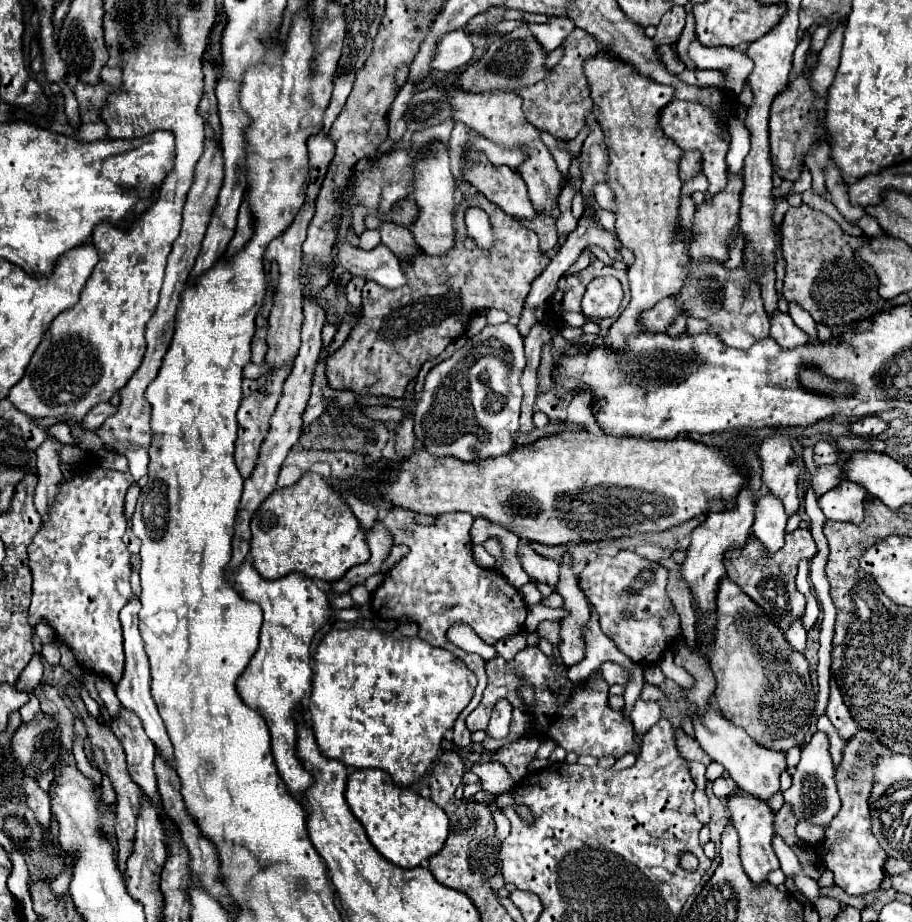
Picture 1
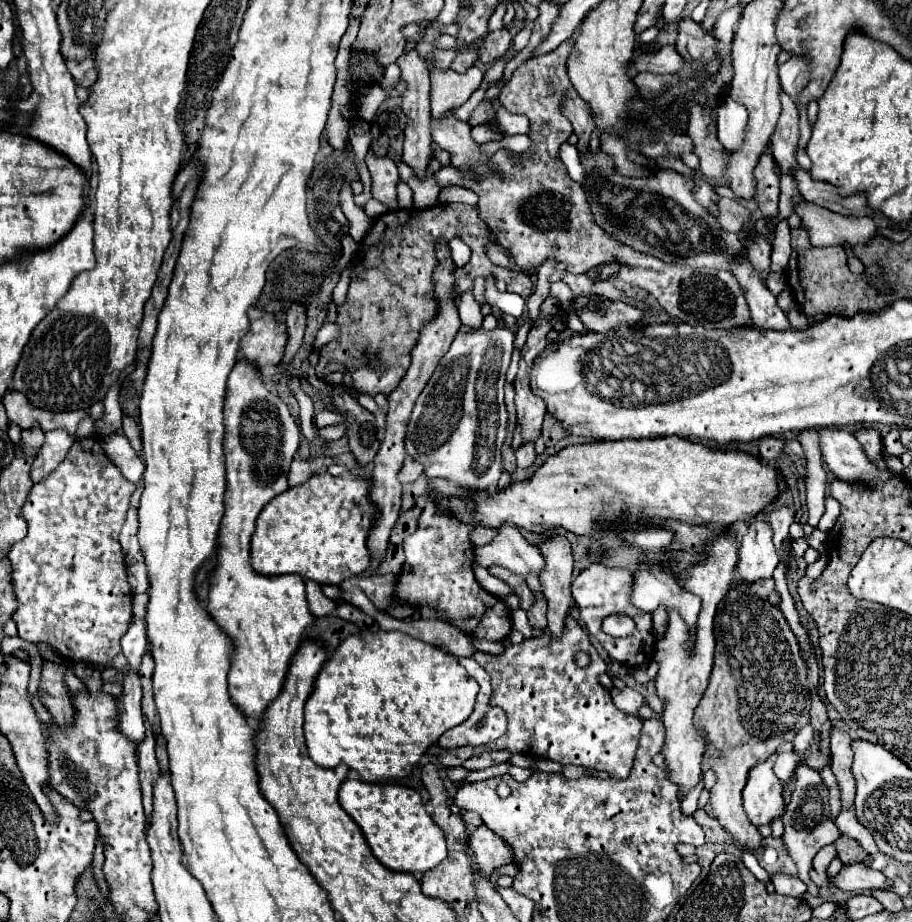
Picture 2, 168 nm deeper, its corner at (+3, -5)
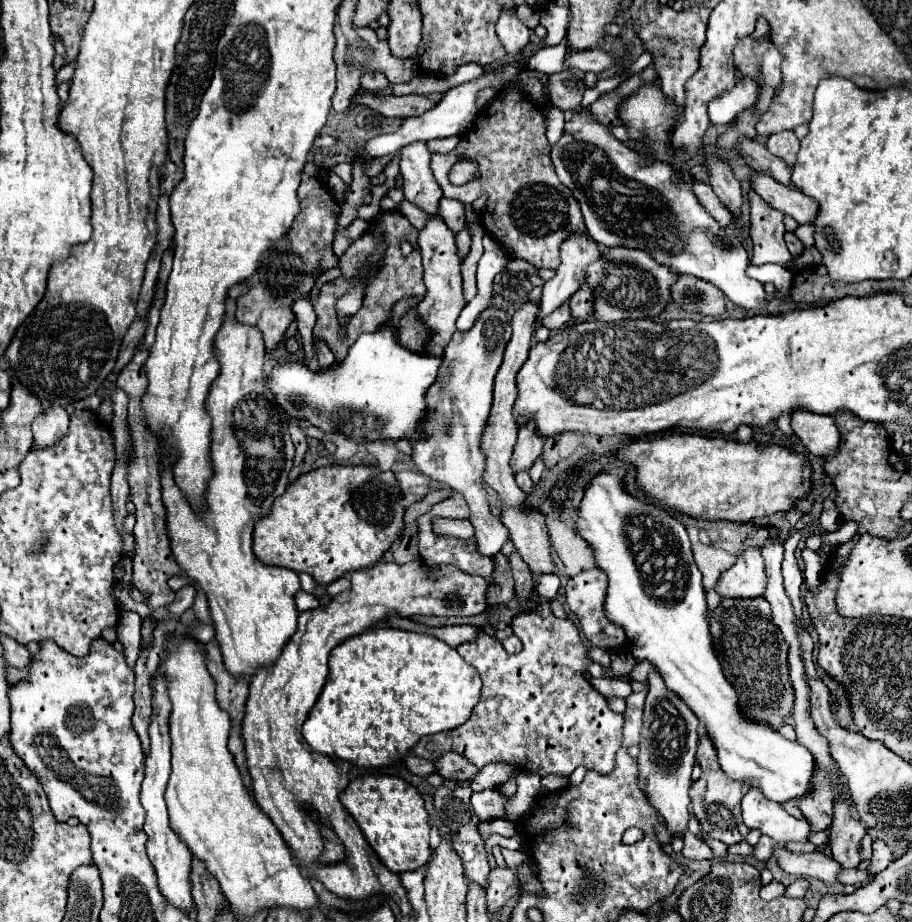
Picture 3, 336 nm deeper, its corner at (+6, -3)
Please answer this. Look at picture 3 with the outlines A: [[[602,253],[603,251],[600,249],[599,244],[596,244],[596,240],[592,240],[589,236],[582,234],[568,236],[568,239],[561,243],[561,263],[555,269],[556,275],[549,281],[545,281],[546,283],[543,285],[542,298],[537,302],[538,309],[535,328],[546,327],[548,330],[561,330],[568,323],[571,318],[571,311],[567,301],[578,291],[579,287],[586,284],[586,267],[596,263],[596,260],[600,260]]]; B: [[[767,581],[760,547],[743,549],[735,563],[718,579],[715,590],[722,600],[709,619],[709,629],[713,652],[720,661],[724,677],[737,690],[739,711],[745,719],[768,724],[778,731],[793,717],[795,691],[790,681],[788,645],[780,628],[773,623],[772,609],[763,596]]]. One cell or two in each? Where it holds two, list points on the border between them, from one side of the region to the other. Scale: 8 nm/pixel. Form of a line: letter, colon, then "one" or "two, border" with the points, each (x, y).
A: two, border (567, 302), (560, 304), (550, 312), (541, 321), (543, 326)
B: two, border (762, 596), (742, 597), (722, 598)

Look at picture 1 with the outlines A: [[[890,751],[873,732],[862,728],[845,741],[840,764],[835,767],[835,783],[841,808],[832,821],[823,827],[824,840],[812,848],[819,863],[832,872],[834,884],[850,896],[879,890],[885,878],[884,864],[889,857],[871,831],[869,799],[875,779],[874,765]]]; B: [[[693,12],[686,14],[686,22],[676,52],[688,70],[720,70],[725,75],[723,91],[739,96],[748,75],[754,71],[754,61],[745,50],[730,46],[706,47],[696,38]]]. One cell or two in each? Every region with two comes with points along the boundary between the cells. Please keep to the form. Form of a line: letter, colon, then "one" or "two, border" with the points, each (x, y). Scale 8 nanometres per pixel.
A: one
B: two, border (696, 39), (687, 47), (686, 52), (697, 68)

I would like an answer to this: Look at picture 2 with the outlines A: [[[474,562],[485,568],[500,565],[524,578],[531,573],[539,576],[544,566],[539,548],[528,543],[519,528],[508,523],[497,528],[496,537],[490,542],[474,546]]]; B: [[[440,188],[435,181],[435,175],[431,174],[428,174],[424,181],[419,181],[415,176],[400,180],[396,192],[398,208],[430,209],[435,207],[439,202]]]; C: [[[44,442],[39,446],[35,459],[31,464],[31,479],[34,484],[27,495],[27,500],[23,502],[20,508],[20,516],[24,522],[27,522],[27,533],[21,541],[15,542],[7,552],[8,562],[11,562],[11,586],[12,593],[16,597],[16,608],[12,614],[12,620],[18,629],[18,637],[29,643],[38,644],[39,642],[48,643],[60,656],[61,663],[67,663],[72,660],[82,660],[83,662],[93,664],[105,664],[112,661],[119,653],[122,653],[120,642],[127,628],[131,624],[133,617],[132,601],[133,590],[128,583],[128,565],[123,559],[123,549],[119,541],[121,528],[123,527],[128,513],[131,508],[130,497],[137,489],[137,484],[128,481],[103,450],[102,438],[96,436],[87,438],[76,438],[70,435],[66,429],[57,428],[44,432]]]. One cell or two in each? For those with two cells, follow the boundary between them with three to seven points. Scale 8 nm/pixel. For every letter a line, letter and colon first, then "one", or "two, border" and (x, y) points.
A: one
B: two, border (402, 181), (412, 191), (412, 206)
C: two, border (76, 438), (62, 460), (40, 480), (34, 482)

